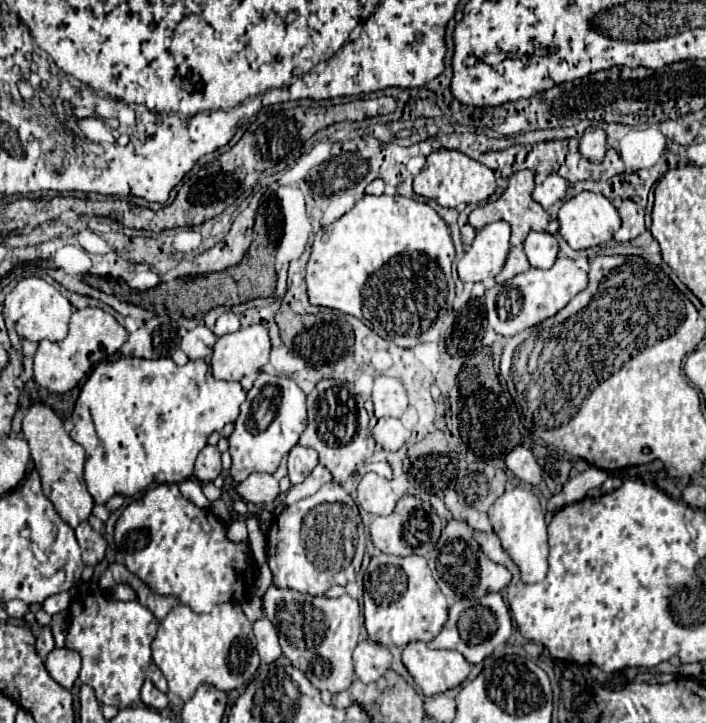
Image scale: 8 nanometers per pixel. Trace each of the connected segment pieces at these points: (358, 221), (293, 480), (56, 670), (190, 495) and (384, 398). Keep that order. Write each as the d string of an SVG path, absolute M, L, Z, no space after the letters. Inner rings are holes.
M366 194L350 212L316 234L306 266L310 304L350 314L388 342L418 342L440 316L450 312L454 300L454 280L450 276L454 254L446 222L426 202L404 196Z
M294 446L288 454L288 478L290 484L300 484L308 478L308 474L316 468L318 454L312 448Z
M56 648L46 658L48 674L66 690L72 690L80 672L80 654L66 648Z
M188 478L188 480L180 482L178 486L180 486L182 496L184 496L186 500L190 500L192 504L196 504L198 508L208 508L208 506L210 506L208 498L206 498L206 496L204 496L204 492L202 492L202 484L200 484L198 480Z
M378 376L374 382L374 392L372 392L372 402L374 402L374 414L376 418L382 416L402 416L402 412L408 406L406 390L398 378L390 376Z

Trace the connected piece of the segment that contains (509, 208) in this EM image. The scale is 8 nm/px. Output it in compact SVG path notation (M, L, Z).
M520 170L520 172L512 174L510 180L508 180L508 188L504 190L504 194L496 202L486 202L486 204L482 204L482 206L478 206L476 210L470 212L470 216L468 216L470 226L480 230L490 222L506 220L510 224L510 228L512 228L510 244L512 246L522 246L522 242L524 242L524 238L528 236L530 230L542 232L542 230L546 230L548 220L550 220L550 216L544 212L544 208L538 202L532 200L532 196L530 196L532 190L534 190L534 174L530 170Z

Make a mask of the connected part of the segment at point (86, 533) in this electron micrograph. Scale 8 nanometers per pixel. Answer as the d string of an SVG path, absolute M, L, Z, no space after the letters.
M80 522L76 528L76 538L82 552L82 560L90 566L98 564L104 558L104 550L106 550L106 542L102 538L102 534L98 534L96 530L92 530L92 526L88 522Z

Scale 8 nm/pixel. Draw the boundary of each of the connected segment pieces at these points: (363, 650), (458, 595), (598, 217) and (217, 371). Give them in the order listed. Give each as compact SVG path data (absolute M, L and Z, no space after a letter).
M364 640L354 650L354 672L362 682L378 680L392 662L392 654L386 646L372 640Z
M458 518L446 520L438 546L440 546L440 556L438 556L438 564L436 564L436 570L440 576L438 586L450 604L454 604L456 600L478 602L482 596L486 596L490 592L502 592L512 580L512 574L504 566L492 562L482 552L480 544L476 542L474 530L464 520L458 520Z
M580 192L574 198L566 200L558 212L560 234L574 250L584 250L592 246L600 246L612 238L612 234L620 228L620 216L612 202L596 192Z
M260 324L224 334L214 344L212 374L220 380L240 380L258 372L268 362L268 352L268 330Z

